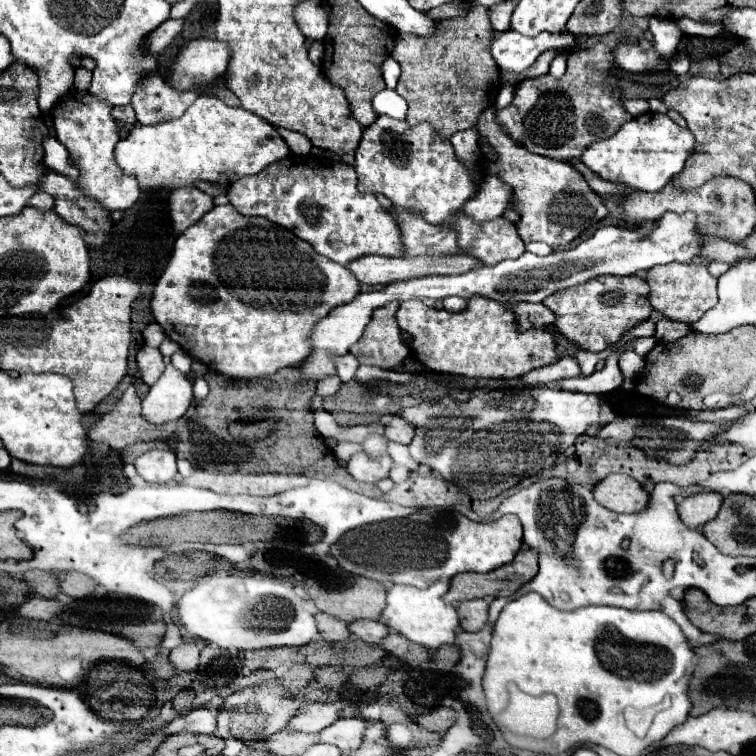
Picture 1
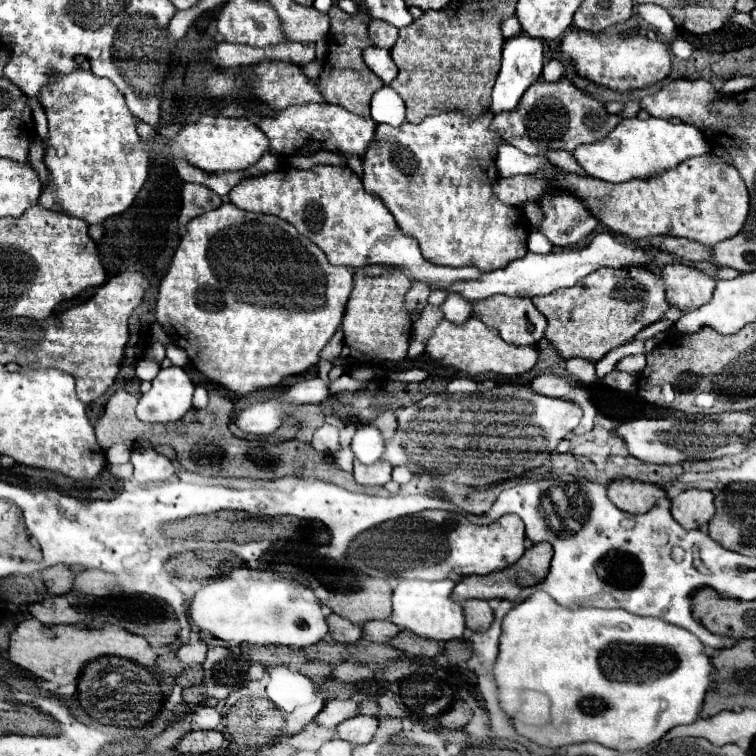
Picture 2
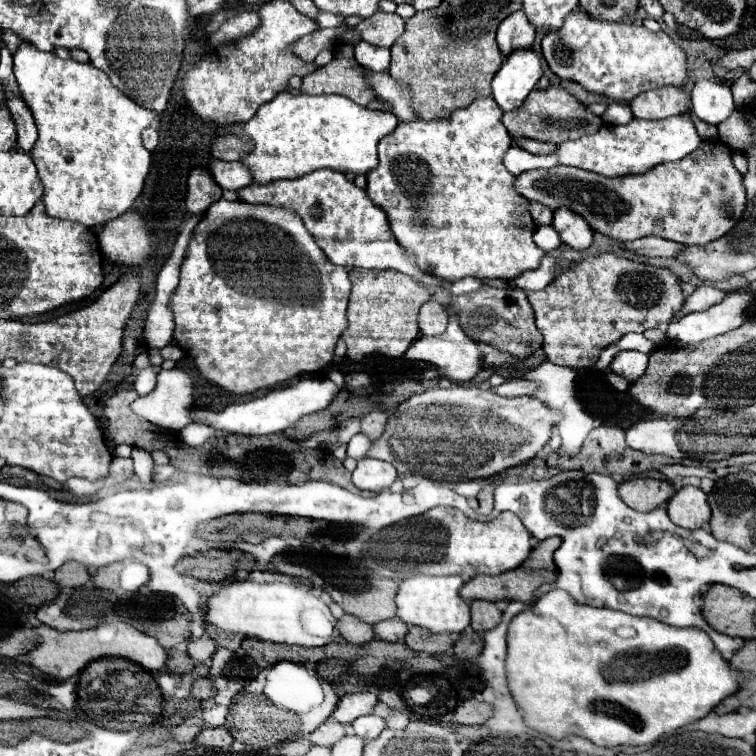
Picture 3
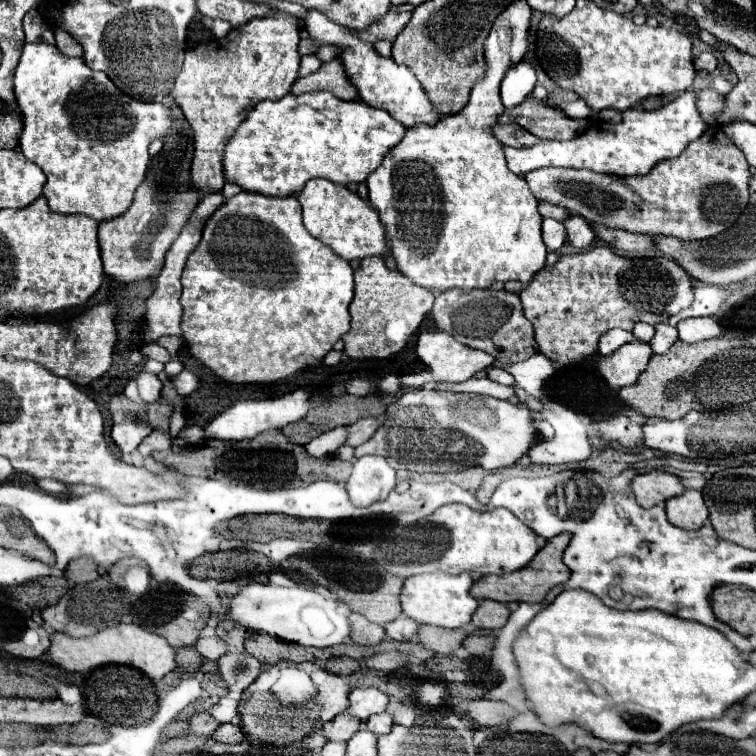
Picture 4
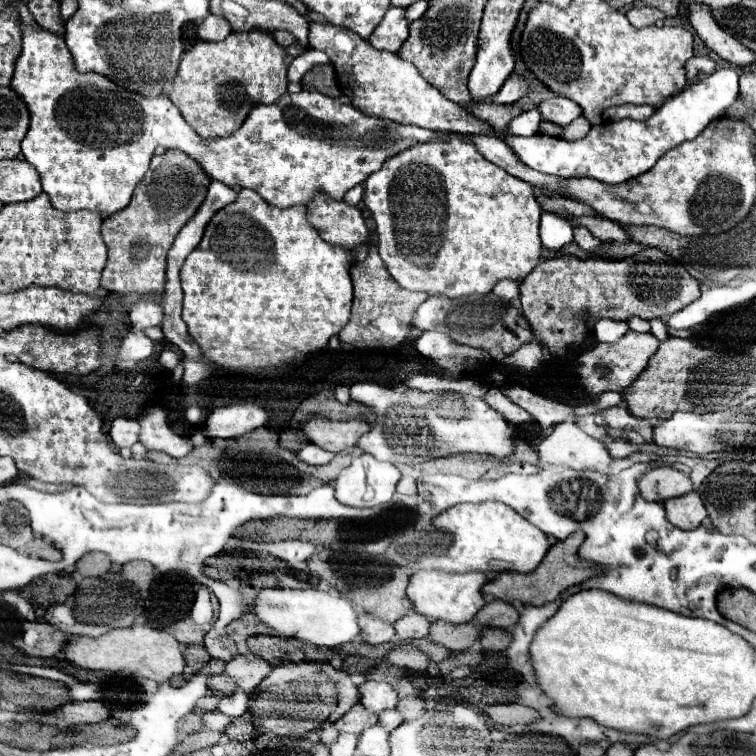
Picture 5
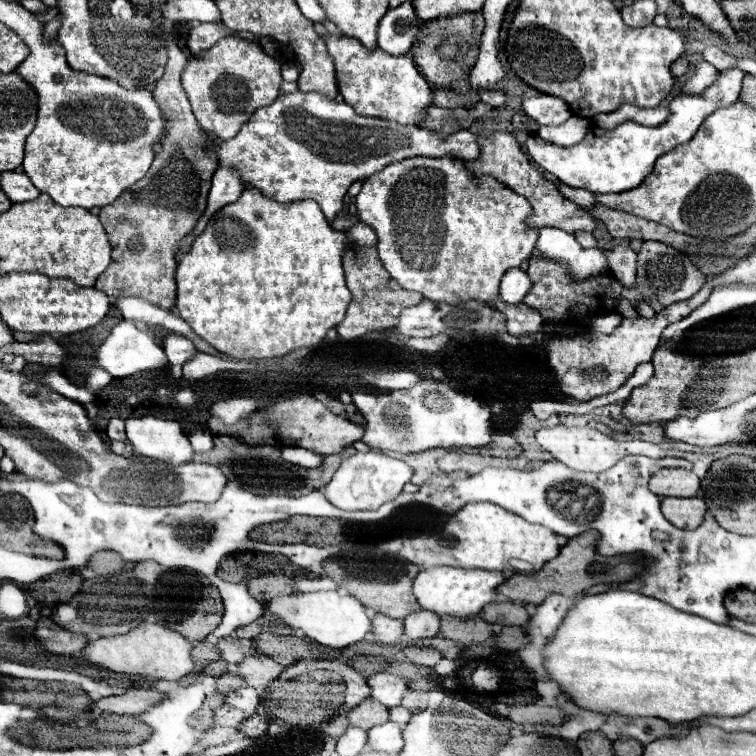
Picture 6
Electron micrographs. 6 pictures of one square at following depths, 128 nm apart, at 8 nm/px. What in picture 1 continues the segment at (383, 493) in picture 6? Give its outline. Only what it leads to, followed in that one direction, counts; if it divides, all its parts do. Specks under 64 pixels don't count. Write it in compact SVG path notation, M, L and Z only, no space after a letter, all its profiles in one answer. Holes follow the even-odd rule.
M358 452L358 454L354 454L354 456L350 458L350 462L348 462L348 472L350 472L356 480L360 480L360 482L376 484L376 482L388 478L390 464L392 464L390 456L384 456L384 458L380 458L380 460L372 460L372 458L368 458L366 454Z

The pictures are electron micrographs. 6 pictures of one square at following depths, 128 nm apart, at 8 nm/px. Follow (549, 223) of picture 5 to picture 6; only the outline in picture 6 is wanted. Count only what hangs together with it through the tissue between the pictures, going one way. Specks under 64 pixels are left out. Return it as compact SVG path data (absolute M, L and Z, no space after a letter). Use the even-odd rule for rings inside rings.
M540 230L536 250L542 258L564 264L574 282L610 272L606 250L598 246L586 250L576 242L574 234L562 230Z

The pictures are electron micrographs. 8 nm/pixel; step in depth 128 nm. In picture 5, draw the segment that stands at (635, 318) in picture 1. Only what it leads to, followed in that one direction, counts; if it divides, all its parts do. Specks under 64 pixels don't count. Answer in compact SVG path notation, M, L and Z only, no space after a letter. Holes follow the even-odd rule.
M644 248L634 258L624 260L556 256L542 260L520 284L522 312L538 340L556 356L562 356L566 346L584 342L600 318L628 320L636 314L644 320L666 320L698 296L700 282L658 248Z

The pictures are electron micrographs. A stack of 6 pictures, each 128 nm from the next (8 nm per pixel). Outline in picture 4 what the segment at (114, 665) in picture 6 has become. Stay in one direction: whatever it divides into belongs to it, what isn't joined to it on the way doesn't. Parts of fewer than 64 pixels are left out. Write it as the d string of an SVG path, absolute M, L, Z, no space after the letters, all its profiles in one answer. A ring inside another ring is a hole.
M118 624L112 628L100 630L96 636L88 638L72 638L60 632L52 634L52 646L48 648L48 658L72 672L92 672L92 668L100 668L100 664L128 664L132 668L140 668L150 680L160 680L168 672L176 668L176 650L168 644L166 638L146 632L138 624Z

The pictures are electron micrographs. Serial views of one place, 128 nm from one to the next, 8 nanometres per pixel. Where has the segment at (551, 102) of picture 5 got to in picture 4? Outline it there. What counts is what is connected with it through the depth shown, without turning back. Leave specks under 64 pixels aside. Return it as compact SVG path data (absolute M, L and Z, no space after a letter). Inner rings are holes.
M574 100L574 102L562 102L558 104L560 110L564 110L564 114L572 120L580 120L580 118L588 118L590 116L590 108L584 100Z

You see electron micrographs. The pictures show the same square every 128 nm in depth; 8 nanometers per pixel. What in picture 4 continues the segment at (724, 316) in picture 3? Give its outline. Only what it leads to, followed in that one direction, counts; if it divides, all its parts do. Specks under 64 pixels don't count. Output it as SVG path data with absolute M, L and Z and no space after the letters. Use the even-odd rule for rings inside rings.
M704 316L704 318L688 318L678 322L678 332L682 342L700 342L708 338L716 338L722 332L722 326L716 318Z

